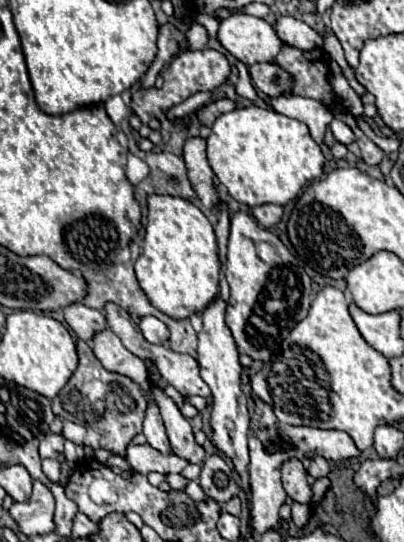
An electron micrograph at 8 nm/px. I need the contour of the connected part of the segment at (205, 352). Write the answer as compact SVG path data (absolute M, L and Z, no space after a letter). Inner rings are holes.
M220 294L202 310L202 330L198 332L198 356L200 362L200 376L210 386L214 406L210 412L210 426L214 430L214 444L220 448L228 458L232 458L236 472L242 476L242 488L246 494L248 490L248 410L246 410L246 396L240 390L240 372L242 366L238 362L238 348L234 344L234 338L230 336L230 330L224 324L226 316L226 302L220 298Z

